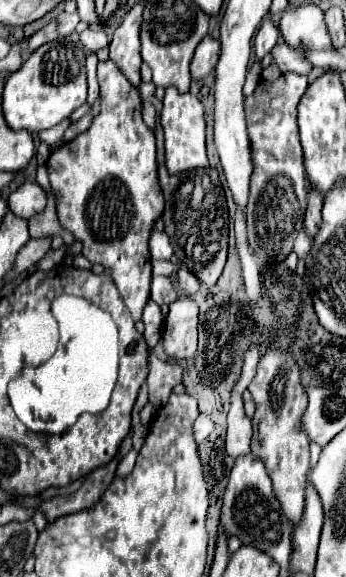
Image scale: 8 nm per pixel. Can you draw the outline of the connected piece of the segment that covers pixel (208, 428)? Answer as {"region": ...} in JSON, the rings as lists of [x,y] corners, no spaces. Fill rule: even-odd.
{"region":[[[199,415],[197,421],[195,421],[195,427],[193,427],[193,435],[195,435],[195,441],[197,443],[203,443],[213,431],[213,421],[207,417],[207,415]]]}

